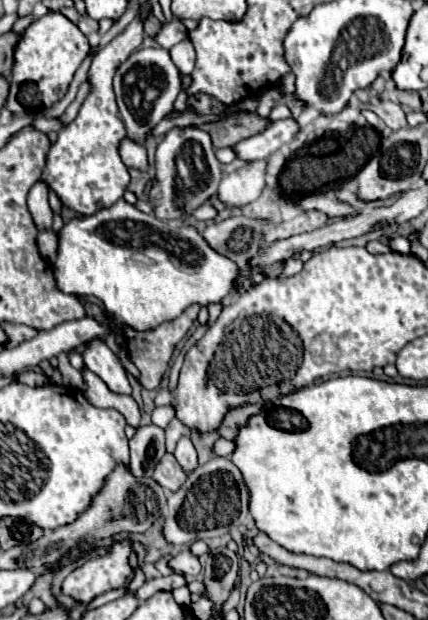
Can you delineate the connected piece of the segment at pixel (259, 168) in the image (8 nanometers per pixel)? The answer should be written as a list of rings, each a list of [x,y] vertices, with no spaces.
[[[251,161],[223,177],[217,197],[225,207],[243,207],[255,201],[265,187],[265,161]]]

